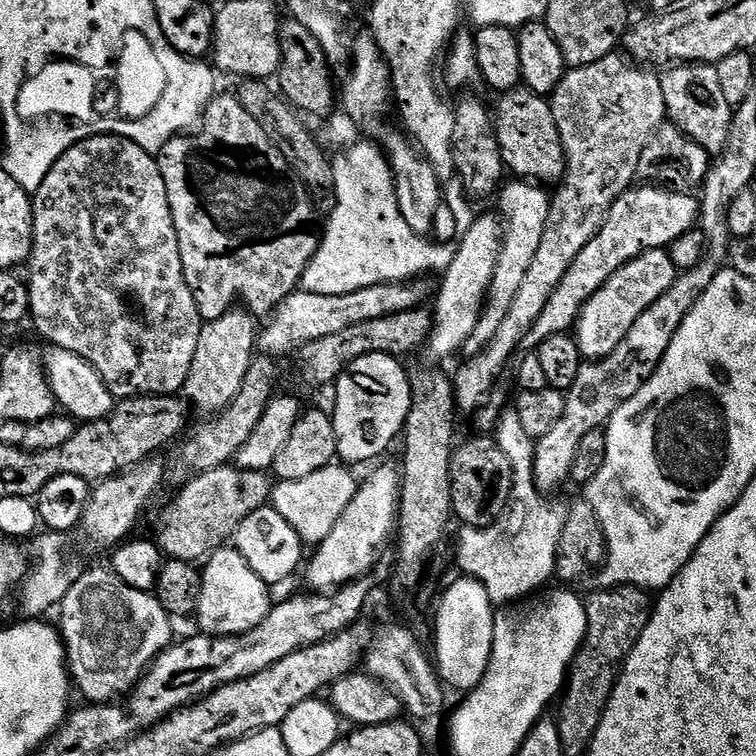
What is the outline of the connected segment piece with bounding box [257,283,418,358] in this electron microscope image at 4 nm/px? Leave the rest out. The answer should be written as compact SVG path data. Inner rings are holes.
M376 284L374 287L363 288L360 291L346 295L318 295L307 290L293 291L273 309L261 325L257 335L257 345L263 355L274 358L299 351L313 342L325 340L332 334L360 325L372 319L411 310L417 305L412 287L399 284Z

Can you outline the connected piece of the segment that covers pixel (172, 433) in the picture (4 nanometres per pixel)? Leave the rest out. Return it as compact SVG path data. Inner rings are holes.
M138 396L136 400L119 401L108 419L85 425L76 438L67 439L58 449L37 451L36 454L26 450L16 450L11 458L11 468L6 482L8 495L12 497L34 498L41 495L47 482L59 475L74 475L94 484L111 479L120 473L129 471L136 464L174 441L186 428L191 403L184 397L171 396Z

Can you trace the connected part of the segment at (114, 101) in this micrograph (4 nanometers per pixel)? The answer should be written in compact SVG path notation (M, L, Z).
M130 34L124 64L112 64L110 75L114 86L103 84L100 80L98 96L101 97L102 112L112 114L118 109L118 115L124 118L124 122L133 122L143 119L154 111L163 95L170 89L168 76L164 73L164 64L156 60L156 48L168 47L169 42L164 34Z

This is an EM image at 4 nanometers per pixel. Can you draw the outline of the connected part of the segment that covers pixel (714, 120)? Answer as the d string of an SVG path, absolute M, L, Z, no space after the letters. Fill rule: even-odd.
M680 62L661 71L662 92L671 123L688 138L705 147L712 156L719 155L727 146L734 106L729 102L721 71L711 64Z

